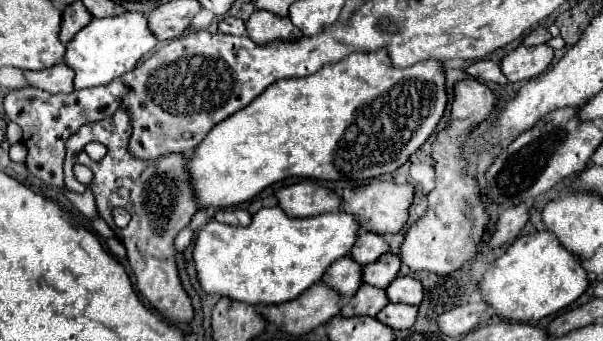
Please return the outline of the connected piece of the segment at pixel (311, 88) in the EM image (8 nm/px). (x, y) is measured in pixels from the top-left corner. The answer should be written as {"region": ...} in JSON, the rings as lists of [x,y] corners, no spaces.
{"region":[[[384,50],[366,52],[366,54],[356,52],[338,64],[322,66],[316,74],[312,74],[308,78],[288,78],[284,82],[276,82],[276,86],[268,86],[268,90],[264,90],[264,94],[260,94],[260,98],[256,98],[244,110],[238,110],[236,114],[228,116],[224,122],[214,126],[204,136],[204,140],[194,148],[192,156],[188,156],[184,160],[184,168],[188,172],[188,178],[190,178],[188,182],[194,190],[194,200],[200,210],[234,208],[234,206],[244,204],[250,198],[254,198],[266,186],[280,182],[284,178],[292,178],[292,176],[308,178],[308,180],[366,180],[366,178],[374,178],[380,174],[390,174],[396,168],[400,168],[410,158],[410,154],[414,150],[418,150],[424,144],[424,140],[434,132],[434,128],[438,126],[438,122],[444,114],[444,108],[446,108],[446,90],[444,90],[444,68],[440,62],[418,62],[416,66],[406,68],[406,70],[392,70],[392,66],[388,64],[388,54],[384,54]]]}

